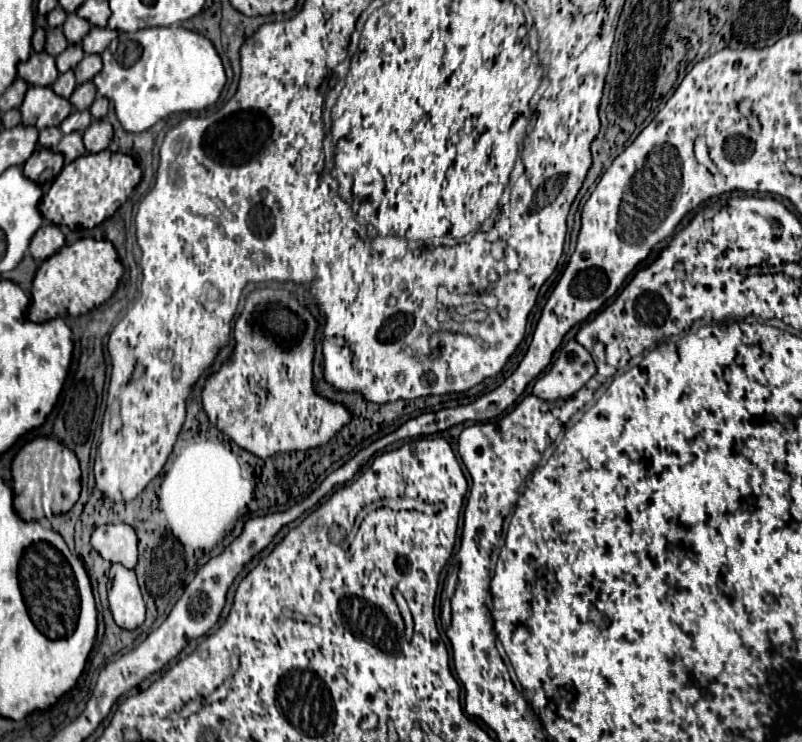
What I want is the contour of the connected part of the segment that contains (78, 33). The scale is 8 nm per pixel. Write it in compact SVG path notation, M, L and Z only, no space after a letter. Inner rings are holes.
M68 14L62 28L64 28L64 36L66 36L68 44L78 44L90 32L90 24L76 14Z

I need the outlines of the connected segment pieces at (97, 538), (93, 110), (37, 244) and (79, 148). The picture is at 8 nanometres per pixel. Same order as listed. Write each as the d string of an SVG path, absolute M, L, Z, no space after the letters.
M106 524L98 526L92 534L92 548L108 562L122 564L128 570L136 566L136 532L128 524Z
M98 96L94 100L94 104L90 106L90 114L94 120L102 120L106 116L106 112L108 112L108 100L104 96Z
M44 224L30 240L30 254L36 262L50 258L64 246L64 234L54 224Z
M72 132L72 134L62 136L62 140L60 140L56 150L66 158L66 162L72 162L72 160L84 156L86 148L82 144L82 134L80 132Z

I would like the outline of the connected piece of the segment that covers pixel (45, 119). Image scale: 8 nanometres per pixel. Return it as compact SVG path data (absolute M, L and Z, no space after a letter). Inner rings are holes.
M36 86L28 88L26 98L20 106L22 124L34 126L38 130L60 126L70 112L72 112L72 104L66 98L56 96L52 88L36 88Z

